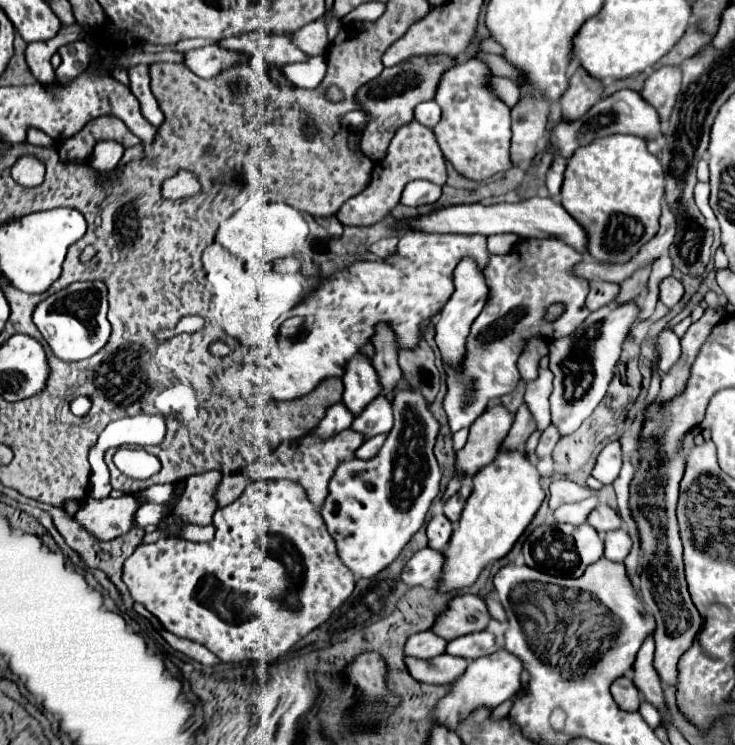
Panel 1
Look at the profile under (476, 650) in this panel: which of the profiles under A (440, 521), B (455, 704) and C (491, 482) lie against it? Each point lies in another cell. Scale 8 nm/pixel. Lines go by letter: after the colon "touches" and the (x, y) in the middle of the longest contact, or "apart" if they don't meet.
A: apart
B: touches (484, 655)
C: apart

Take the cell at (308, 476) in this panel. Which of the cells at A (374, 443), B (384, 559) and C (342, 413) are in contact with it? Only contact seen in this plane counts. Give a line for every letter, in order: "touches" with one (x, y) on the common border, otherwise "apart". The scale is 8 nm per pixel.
A: touches (358, 448)
B: touches (332, 477)
C: touches (329, 436)

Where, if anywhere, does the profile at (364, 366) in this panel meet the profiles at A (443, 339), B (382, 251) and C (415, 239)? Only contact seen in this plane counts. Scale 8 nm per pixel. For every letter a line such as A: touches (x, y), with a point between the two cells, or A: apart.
A: apart
B: apart
C: touches (347, 362)

